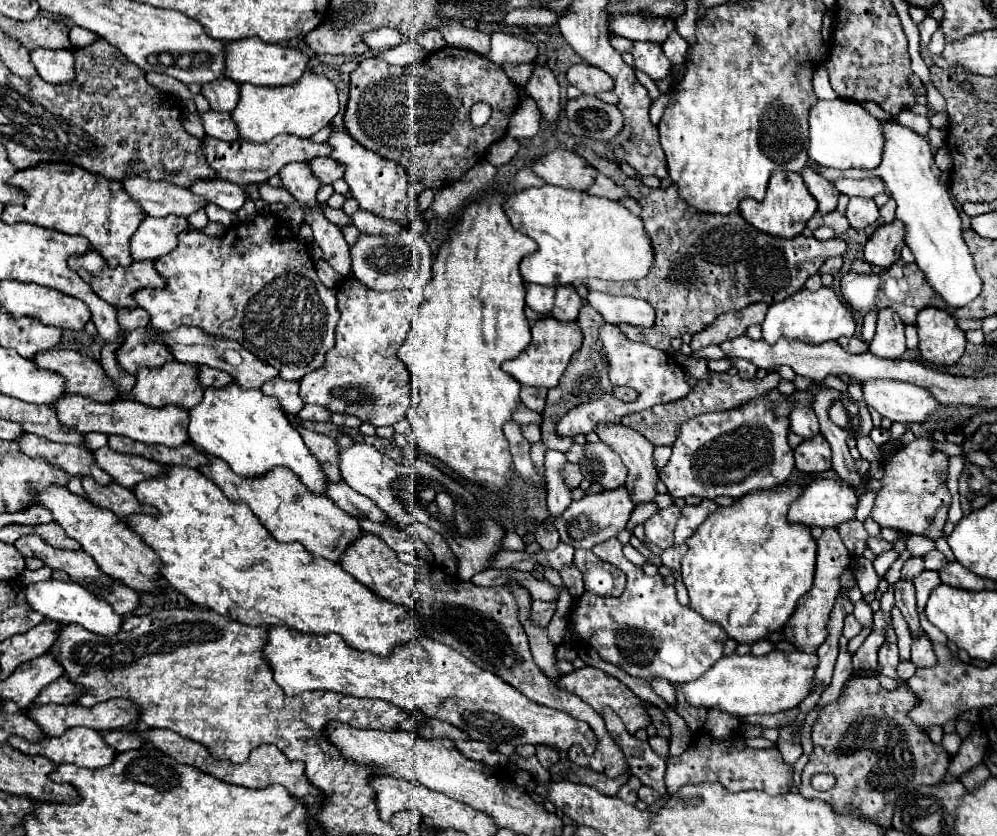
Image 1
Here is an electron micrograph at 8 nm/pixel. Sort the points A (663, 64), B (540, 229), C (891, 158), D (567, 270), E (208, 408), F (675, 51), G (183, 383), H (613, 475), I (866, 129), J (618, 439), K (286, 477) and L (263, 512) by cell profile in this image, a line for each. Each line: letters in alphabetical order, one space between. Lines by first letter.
A
B D
C
E
F
G
H
I
J
K L

